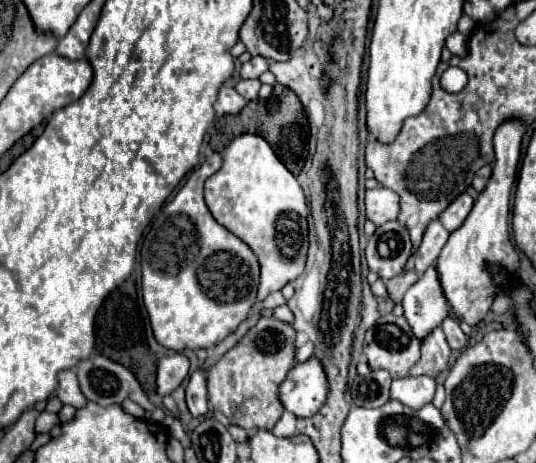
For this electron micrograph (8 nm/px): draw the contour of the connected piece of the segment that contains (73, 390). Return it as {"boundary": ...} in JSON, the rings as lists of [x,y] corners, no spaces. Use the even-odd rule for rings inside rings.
{"boundary":[[[61,371],[61,373],[59,373],[57,397],[59,397],[65,405],[73,405],[75,409],[81,409],[81,407],[87,405],[87,399],[83,397],[83,393],[81,393],[81,389],[79,389],[75,371]]]}

